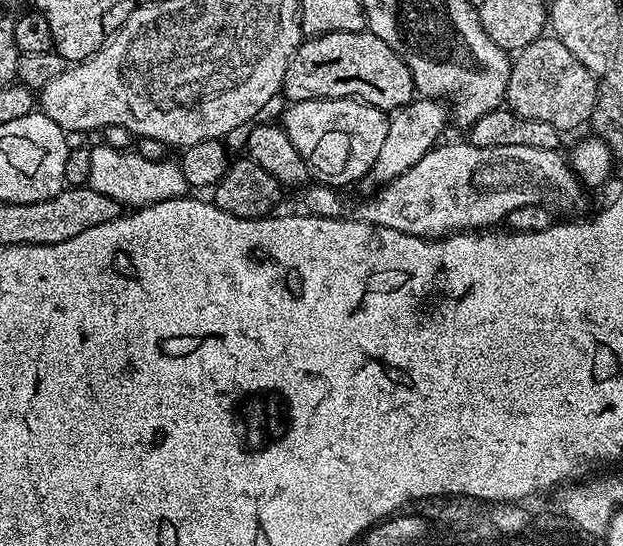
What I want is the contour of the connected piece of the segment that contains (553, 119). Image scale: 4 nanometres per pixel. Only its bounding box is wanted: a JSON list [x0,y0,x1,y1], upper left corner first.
[505,35,598,131]

